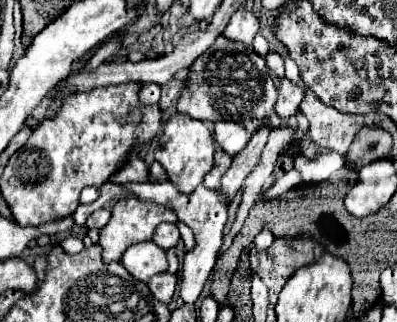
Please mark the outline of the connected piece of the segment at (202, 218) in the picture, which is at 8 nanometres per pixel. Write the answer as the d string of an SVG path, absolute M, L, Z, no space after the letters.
M162 181L162 183L128 183L128 193L134 193L136 197L144 199L144 201L158 201L160 205L172 207L174 213L178 215L180 221L184 221L196 239L196 245L186 251L184 261L182 261L182 283L180 283L180 297L184 299L184 303L194 303L198 299L198 295L202 293L202 287L214 267L214 261L218 257L218 249L222 245L222 231L224 231L224 223L226 223L226 211L228 211L228 203L220 201L218 197L218 189L206 189L204 185L198 185L194 189L194 193L184 195L178 191L178 187L170 181Z

